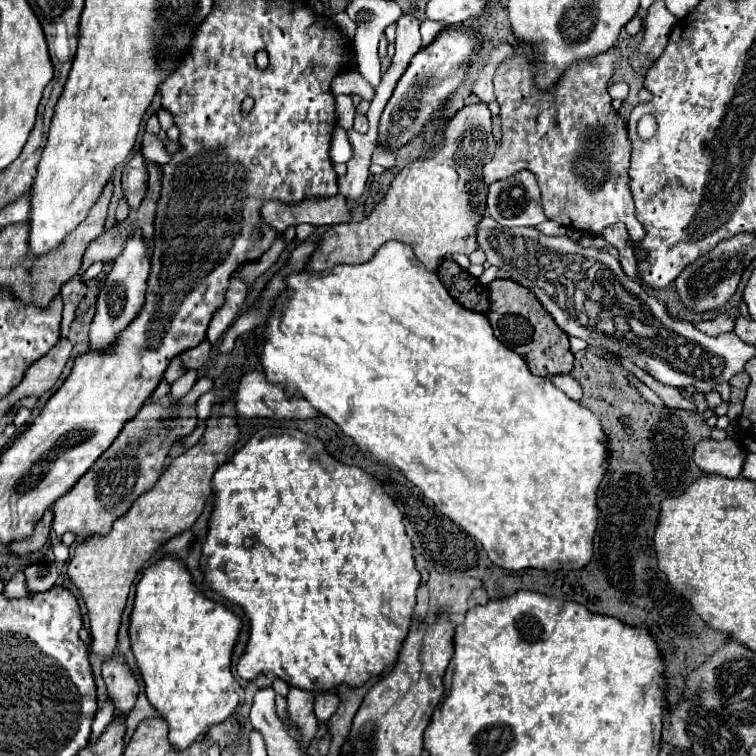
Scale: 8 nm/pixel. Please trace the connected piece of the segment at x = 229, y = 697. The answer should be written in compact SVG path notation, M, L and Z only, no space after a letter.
M164 557L160 563L148 567L142 573L136 585L128 637L138 663L138 671L144 681L146 697L150 705L158 711L158 715L168 723L168 739L174 749L182 751L190 747L190 743L202 739L212 725L226 721L244 701L244 691L230 673L230 657L238 631L240 619L224 605L206 599L192 583L192 577L186 571L184 563L176 557Z

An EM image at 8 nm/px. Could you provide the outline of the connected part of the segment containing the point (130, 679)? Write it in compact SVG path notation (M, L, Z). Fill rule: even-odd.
M114 655L110 659L110 663L104 663L102 679L106 685L108 701L114 705L114 717L112 719L126 717L136 703L138 681L128 671L128 667L120 655Z

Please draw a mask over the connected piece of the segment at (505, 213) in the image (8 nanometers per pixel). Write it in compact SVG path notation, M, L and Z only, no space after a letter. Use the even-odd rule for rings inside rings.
M520 171L488 187L488 213L502 227L536 227L546 221L536 177Z

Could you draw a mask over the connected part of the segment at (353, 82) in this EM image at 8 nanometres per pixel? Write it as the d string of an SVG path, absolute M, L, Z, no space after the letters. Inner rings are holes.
M342 71L342 73L338 73L332 79L332 93L334 95L340 95L340 93L346 93L346 95L358 93L366 101L370 101L374 97L374 91L370 89L370 85L356 71Z

